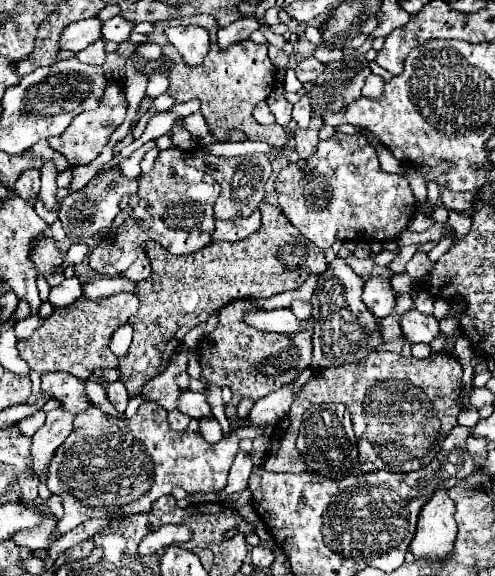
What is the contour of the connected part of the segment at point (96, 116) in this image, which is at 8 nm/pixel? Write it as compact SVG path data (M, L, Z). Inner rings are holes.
M109 81L107 87L103 89L103 95L99 99L99 107L95 111L87 111L87 113L81 113L77 115L71 125L57 137L49 139L49 145L59 151L61 155L65 155L69 159L71 165L87 165L91 163L93 159L99 157L101 149L107 145L109 141L109 135L125 121L125 115L127 115L127 101L125 101L125 93L123 93L123 87L117 85L115 81Z

